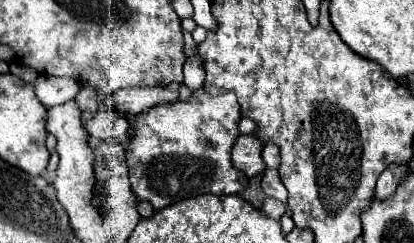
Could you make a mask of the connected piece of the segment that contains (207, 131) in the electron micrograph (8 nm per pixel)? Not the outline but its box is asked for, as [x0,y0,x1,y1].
[127,88,247,210]

